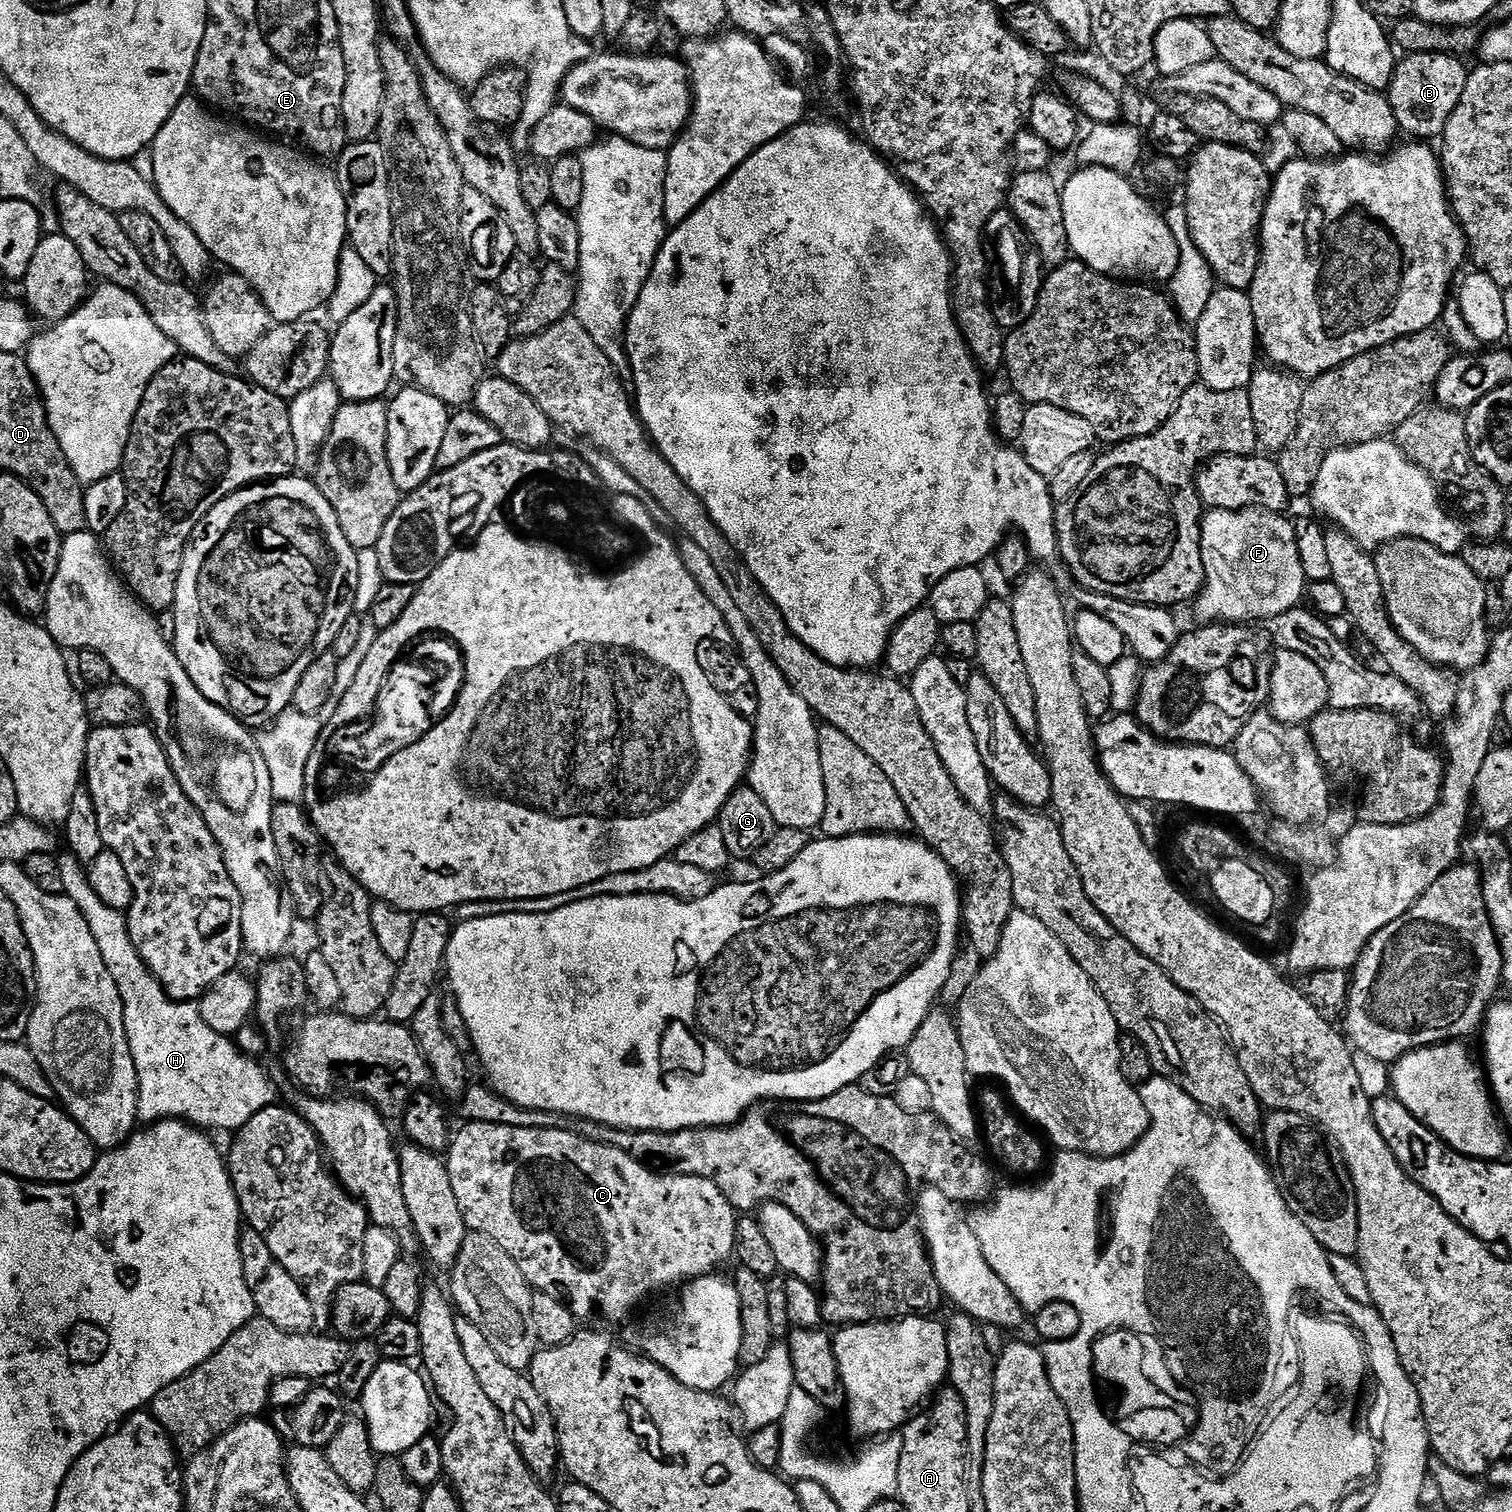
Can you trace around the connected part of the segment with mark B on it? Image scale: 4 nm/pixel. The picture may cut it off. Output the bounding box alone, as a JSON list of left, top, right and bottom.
[1386,54,1470,142]

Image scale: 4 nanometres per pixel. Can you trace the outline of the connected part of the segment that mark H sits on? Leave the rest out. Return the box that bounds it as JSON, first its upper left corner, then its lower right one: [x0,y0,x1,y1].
[59,854,278,1134]

